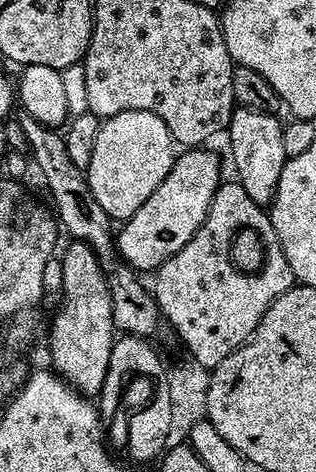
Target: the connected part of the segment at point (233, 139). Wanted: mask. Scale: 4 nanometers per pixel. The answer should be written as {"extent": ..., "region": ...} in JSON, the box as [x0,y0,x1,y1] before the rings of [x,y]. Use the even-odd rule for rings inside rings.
{"extent":[227,106,287,205],"region":[[[238,106],[227,128],[229,151],[233,154],[233,167],[237,170],[236,182],[247,189],[251,201],[262,205],[272,203],[279,185],[279,173],[283,173],[287,158],[283,149],[283,123],[279,120],[277,115]]]}

